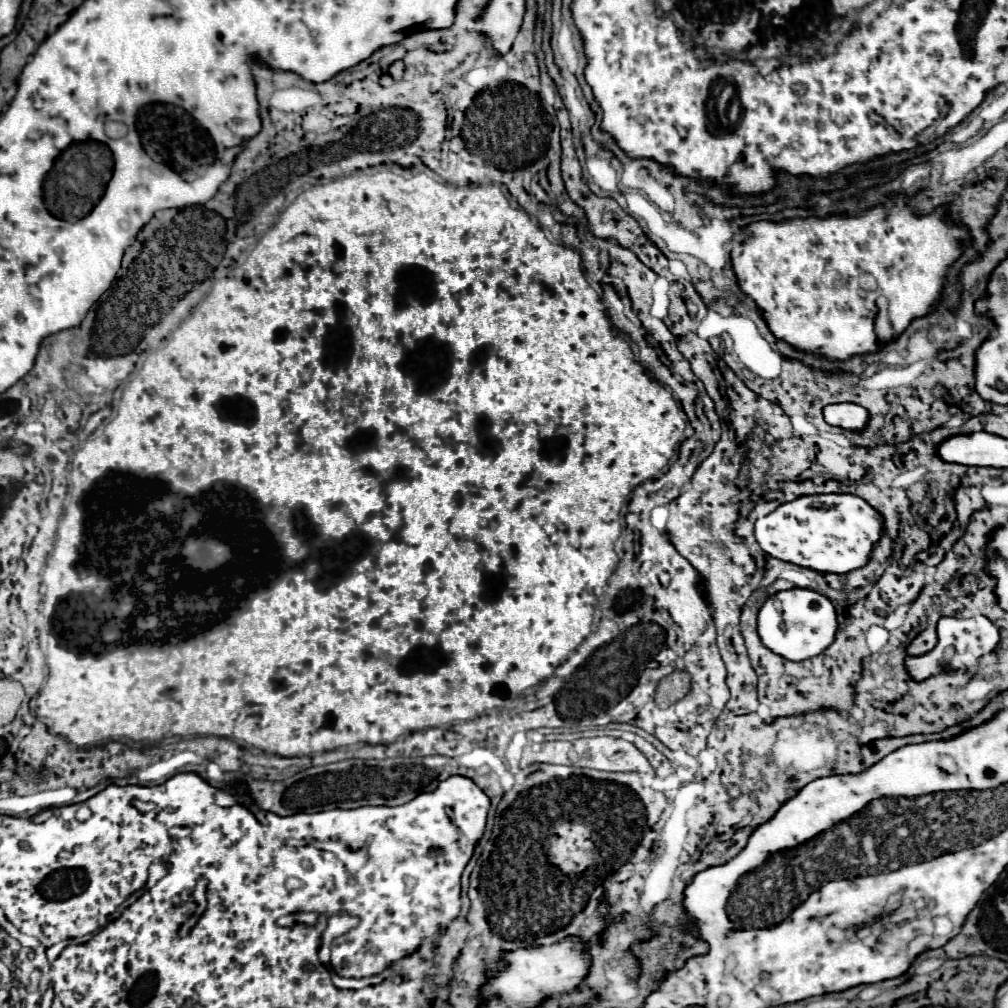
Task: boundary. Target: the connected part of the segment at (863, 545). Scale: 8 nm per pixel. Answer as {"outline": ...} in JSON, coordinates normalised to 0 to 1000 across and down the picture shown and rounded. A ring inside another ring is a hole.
{"outline":[[[845,490],[794,492],[750,516],[750,538],[760,550],[812,567],[839,569],[855,563],[873,532],[875,512]]]}

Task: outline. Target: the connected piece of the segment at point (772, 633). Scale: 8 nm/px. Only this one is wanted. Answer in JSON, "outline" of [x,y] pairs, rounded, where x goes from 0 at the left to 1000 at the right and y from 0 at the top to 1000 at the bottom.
{"outline":[[[786,583],[764,591],[752,607],[752,629],[756,639],[788,657],[802,655],[817,647],[827,637],[829,621],[831,617],[825,597],[819,591],[798,583]]]}

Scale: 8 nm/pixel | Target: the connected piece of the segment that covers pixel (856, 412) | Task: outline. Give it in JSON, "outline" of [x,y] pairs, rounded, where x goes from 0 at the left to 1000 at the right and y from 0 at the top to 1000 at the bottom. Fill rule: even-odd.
{"outline":[[[823,401],[817,405],[817,417],[837,427],[857,427],[861,409],[851,401]]]}

